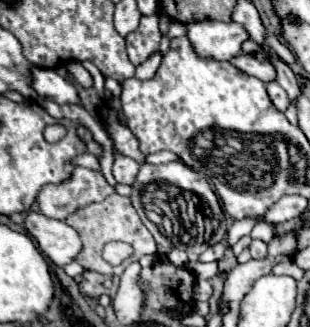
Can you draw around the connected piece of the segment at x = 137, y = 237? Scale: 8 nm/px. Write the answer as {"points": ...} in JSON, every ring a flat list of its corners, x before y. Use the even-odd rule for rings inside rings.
{"points":[[112,194,110,198,102,200,102,202,96,202,94,206,86,206,78,212,74,212,70,218,66,218,66,224,72,226,78,236,82,238,82,254,78,254,78,262,82,264,82,268,86,270,94,270,94,272,100,272,104,276,120,276,122,270,134,262,134,260,140,260,144,254,156,254,156,242,150,234,150,230,142,224,142,220,138,218,138,212,134,210,130,198,126,196,120,196,120,194],[112,240,122,240,122,242,128,242,132,248,134,248,134,254,124,260,120,266,110,266,104,258,102,258,102,246,106,242,112,242]]}

